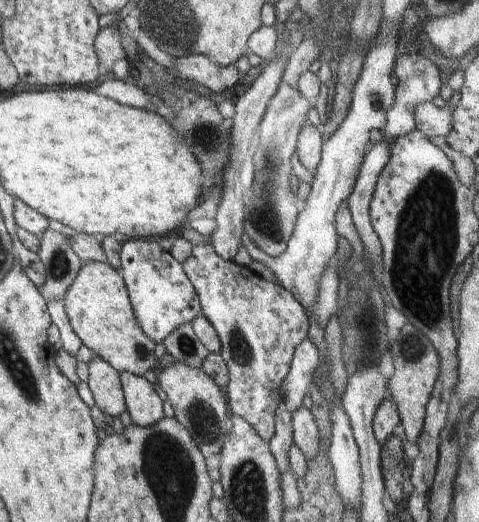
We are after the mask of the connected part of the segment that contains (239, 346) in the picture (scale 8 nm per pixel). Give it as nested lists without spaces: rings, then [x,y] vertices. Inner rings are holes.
[[[197,244],[191,256],[182,264],[187,278],[199,296],[202,314],[215,328],[222,344],[220,355],[229,372],[229,382],[224,390],[229,408],[233,414],[243,418],[263,442],[269,442],[275,432],[275,414],[281,400],[281,386],[291,366],[295,347],[307,335],[309,323],[301,303],[285,288],[276,282],[267,282],[249,267],[238,265],[236,261],[221,258],[212,244]]]

